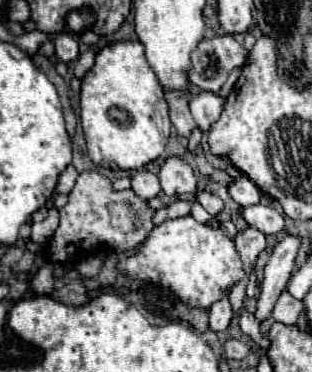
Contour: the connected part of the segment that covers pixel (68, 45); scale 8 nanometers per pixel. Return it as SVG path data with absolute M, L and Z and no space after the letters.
M57 33L53 43L55 43L55 55L61 61L67 63L67 61L73 61L73 59L79 57L79 45L69 33Z

